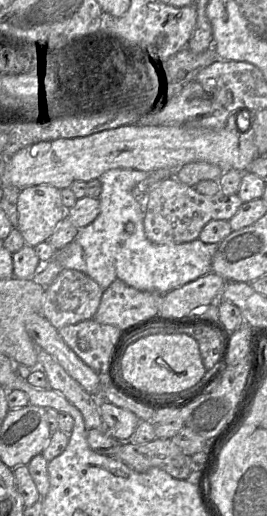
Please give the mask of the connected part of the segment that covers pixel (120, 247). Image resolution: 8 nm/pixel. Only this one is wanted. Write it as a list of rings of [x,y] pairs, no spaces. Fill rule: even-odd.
[[[111,169],[102,174],[98,178],[102,184],[98,217],[81,228],[70,244],[56,251],[53,259],[43,263],[33,279],[43,287],[48,287],[63,270],[75,269],[91,277],[103,290],[120,279],[141,291],[167,294],[210,273],[219,243],[204,243],[195,239],[181,244],[158,245],[146,237],[144,218],[147,198],[136,199],[133,189],[149,175],[149,172],[134,169]],[[128,222],[135,225],[132,234],[125,231]]]

